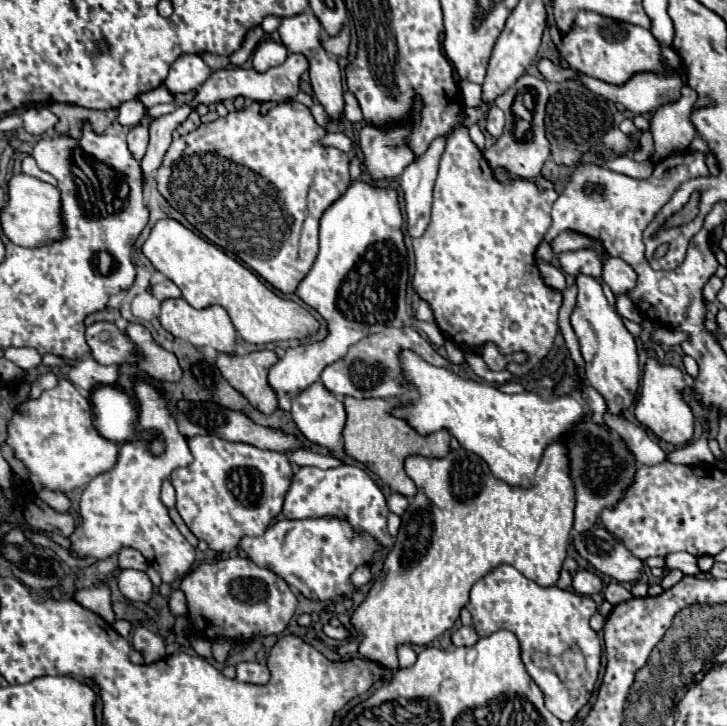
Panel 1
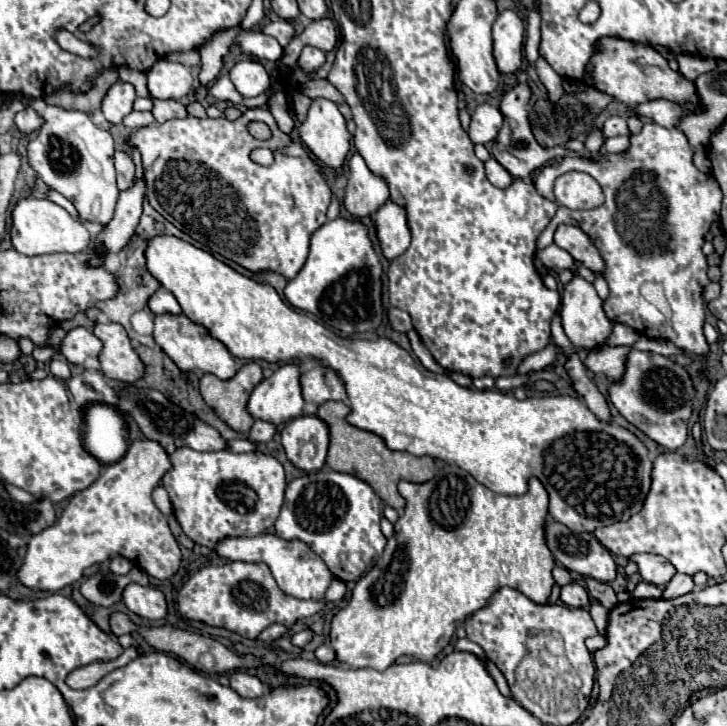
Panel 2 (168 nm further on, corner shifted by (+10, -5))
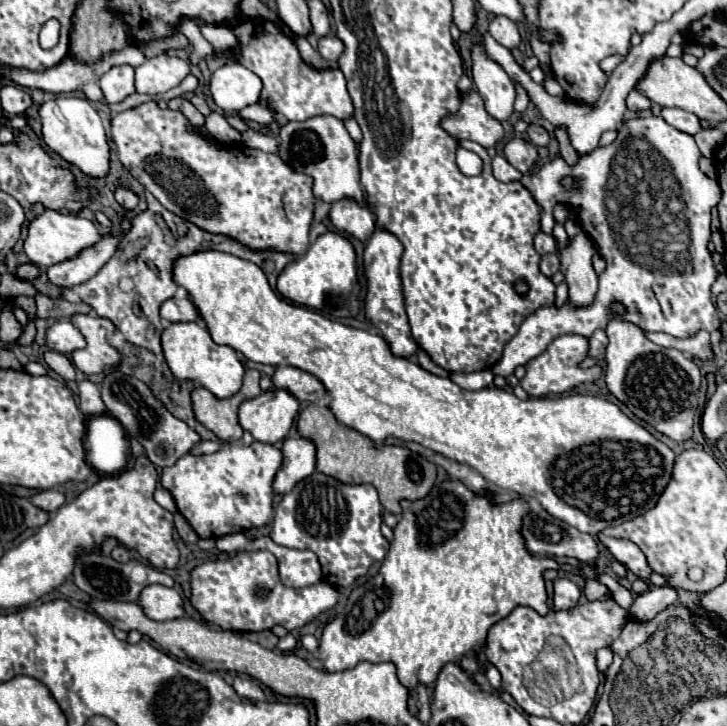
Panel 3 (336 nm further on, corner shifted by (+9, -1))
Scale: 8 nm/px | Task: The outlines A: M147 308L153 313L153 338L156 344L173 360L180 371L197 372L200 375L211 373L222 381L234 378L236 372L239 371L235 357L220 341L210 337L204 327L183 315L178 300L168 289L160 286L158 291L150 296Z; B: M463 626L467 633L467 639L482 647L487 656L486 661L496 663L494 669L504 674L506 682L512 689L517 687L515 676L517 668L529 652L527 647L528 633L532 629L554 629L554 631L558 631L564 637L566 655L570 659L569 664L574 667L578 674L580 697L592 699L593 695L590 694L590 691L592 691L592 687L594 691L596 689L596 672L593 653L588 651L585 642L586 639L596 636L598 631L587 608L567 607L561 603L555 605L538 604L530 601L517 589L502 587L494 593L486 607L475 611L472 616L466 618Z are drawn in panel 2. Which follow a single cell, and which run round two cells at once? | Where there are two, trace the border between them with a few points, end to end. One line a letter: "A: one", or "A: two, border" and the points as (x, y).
A: two, border (182, 314), (165, 312), (153, 316)
B: one

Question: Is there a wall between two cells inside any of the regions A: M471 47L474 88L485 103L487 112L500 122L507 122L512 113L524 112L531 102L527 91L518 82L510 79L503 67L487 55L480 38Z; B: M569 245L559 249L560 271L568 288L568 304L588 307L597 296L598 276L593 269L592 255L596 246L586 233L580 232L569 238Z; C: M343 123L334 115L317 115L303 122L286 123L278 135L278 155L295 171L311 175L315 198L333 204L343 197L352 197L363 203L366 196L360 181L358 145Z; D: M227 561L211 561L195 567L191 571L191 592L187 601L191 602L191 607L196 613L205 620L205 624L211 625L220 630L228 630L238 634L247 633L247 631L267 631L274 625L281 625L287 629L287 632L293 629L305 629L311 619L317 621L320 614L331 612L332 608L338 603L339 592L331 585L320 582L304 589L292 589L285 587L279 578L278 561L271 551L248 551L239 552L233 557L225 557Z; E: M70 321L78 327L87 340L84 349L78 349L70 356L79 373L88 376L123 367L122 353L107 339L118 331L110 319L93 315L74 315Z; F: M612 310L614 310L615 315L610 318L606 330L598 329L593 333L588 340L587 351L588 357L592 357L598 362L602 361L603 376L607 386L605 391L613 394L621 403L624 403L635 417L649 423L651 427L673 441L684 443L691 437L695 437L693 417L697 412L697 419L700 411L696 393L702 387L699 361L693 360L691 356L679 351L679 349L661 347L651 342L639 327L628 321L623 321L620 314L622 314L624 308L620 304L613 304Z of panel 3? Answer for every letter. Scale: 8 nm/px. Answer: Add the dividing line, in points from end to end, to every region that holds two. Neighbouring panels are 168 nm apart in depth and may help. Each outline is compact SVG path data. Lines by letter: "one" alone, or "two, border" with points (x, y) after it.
A: two, border (514, 82), (515, 98), (512, 104), (514, 111)
B: one
C: one
D: one
E: one
F: two, border (606, 330), (607, 343), (602, 361)

